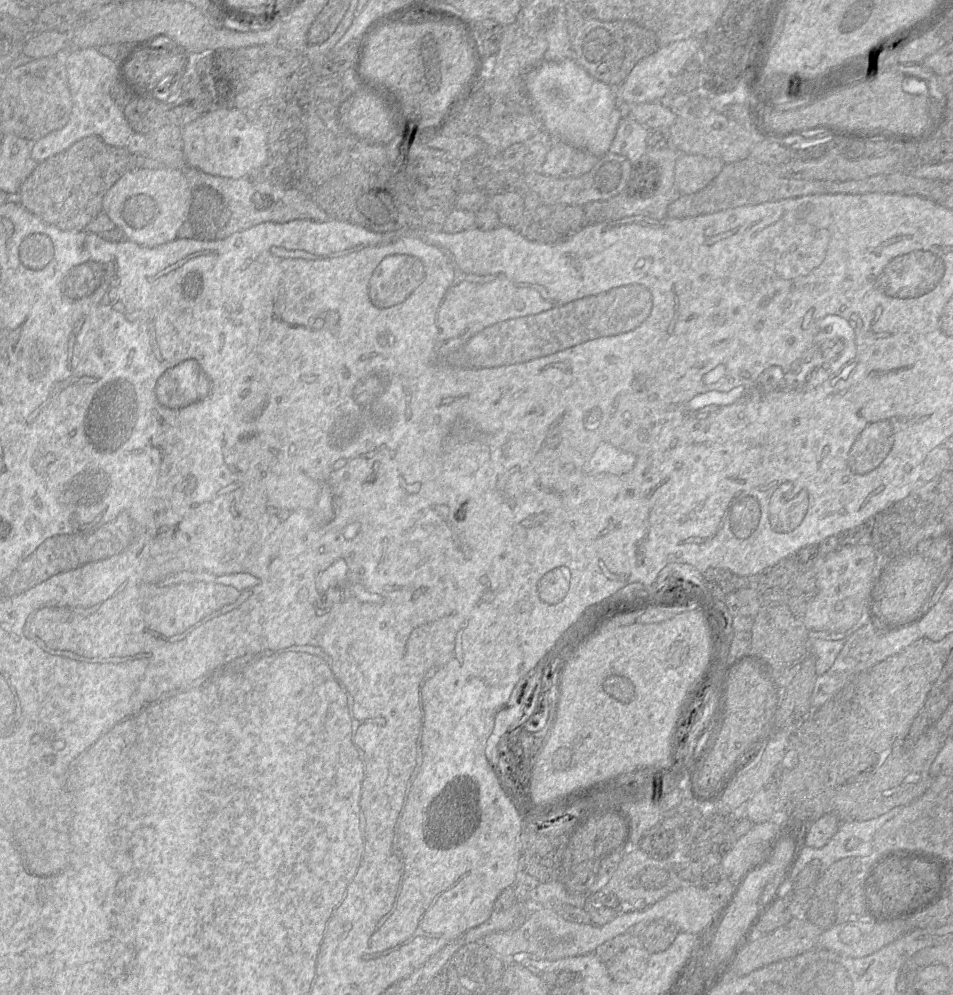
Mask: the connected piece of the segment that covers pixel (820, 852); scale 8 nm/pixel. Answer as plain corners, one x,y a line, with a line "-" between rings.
896,807
887,813
866,821
841,821
836,833
831,837
828,843
821,848
804,846
801,850
800,857
793,870
792,882
800,874
800,872
813,861
819,861
824,869
827,869
833,863
844,858
861,858
870,859
867,865
874,857
873,838
877,830
879,830
887,821
895,817
904,807

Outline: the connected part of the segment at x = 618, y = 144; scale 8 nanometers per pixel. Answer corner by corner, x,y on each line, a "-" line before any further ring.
624,112
611,144
610,152
627,158
632,164
641,161
648,149
649,131
650,129
642,126

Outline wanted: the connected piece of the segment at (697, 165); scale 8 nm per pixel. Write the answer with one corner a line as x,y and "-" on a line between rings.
681,154
675,165
675,184
682,195
705,188
722,170
725,162
716,157

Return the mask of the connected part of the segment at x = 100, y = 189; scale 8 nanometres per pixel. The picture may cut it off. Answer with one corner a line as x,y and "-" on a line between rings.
88,136
39,163
31,175
23,182
18,192
18,202
28,212
43,222
63,231
81,232
102,212
103,198
108,190
129,170
130,153
105,143
98,136

